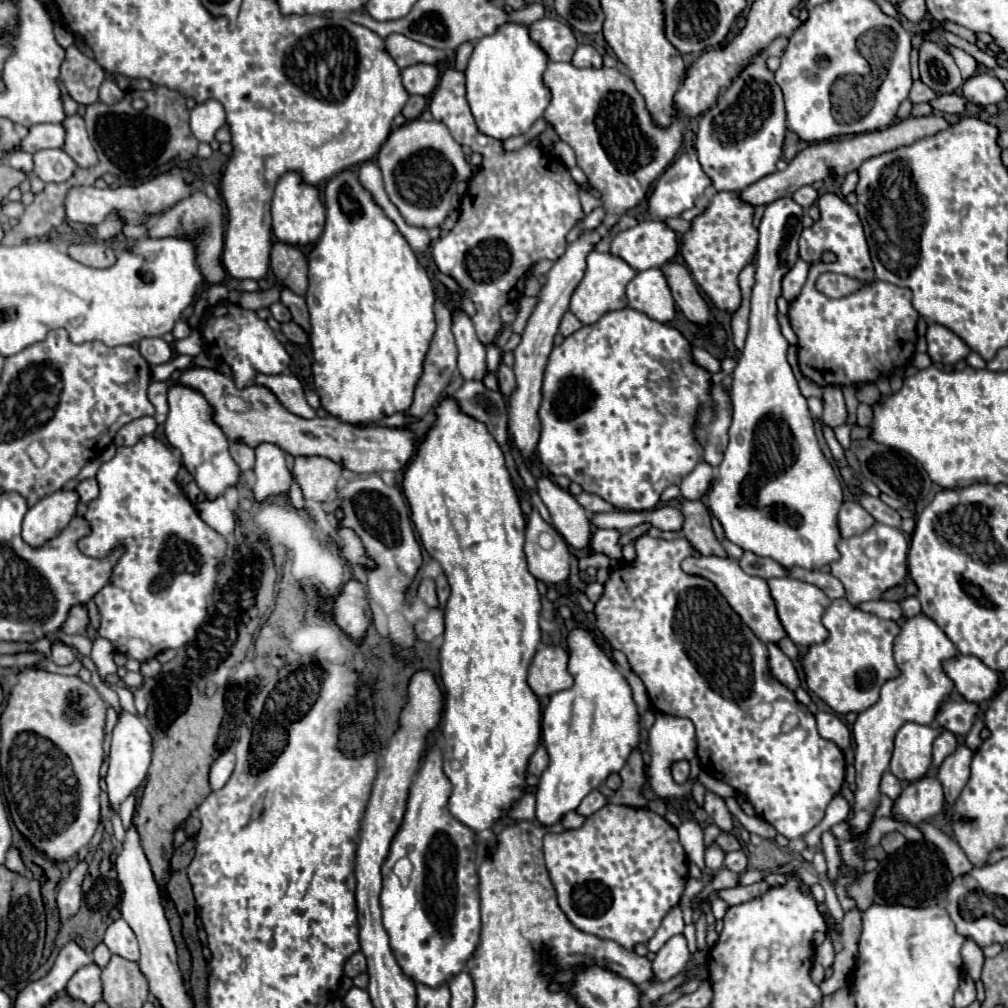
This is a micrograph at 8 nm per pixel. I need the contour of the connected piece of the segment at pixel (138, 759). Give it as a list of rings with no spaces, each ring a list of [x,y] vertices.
[[[121,710],[117,716],[117,724],[111,732],[111,750],[109,750],[109,770],[107,770],[107,794],[109,802],[117,808],[131,792],[135,792],[147,776],[147,768],[151,764],[151,734],[147,726],[127,710]]]

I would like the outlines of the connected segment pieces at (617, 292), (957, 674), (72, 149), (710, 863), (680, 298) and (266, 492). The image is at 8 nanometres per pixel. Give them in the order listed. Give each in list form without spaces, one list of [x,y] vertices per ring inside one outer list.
[[[591,252],[587,256],[587,270],[577,286],[569,310],[583,322],[583,324],[595,324],[603,314],[613,312],[613,310],[623,310],[627,306],[625,298],[625,286],[631,282],[631,278],[637,272],[621,258],[609,254],[609,252]]]
[[[955,654],[953,658],[943,662],[945,674],[953,680],[955,690],[969,702],[991,700],[999,686],[999,676],[995,670],[985,666],[975,656]]]
[[[79,114],[69,116],[63,120],[63,126],[67,130],[67,138],[65,138],[65,152],[77,162],[77,166],[81,168],[91,168],[97,164],[97,154],[95,148],[87,136],[83,118]]]
[[[713,844],[711,848],[705,850],[705,864],[707,868],[711,868],[713,872],[719,872],[723,868],[723,860],[725,860],[725,854],[717,848],[717,844]]]
[[[667,262],[661,266],[661,270],[667,278],[673,300],[681,308],[681,312],[695,324],[707,324],[711,320],[709,306],[699,294],[699,288],[695,286],[689,270],[679,262]]]
[[[261,444],[255,454],[255,500],[265,502],[271,496],[287,496],[293,478],[285,466],[285,452],[275,444]]]

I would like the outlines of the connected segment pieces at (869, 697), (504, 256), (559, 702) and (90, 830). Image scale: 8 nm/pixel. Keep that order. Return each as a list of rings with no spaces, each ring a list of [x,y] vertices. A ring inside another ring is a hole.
[[[847,598],[833,600],[823,614],[823,626],[829,638],[821,644],[809,646],[801,658],[807,686],[837,714],[863,712],[879,700],[881,686],[899,676],[899,666],[893,658],[893,642],[899,636],[899,624],[881,620],[875,614],[863,612],[853,606]]]
[[[447,68],[441,74],[429,110],[437,122],[443,122],[449,128],[455,142],[465,144],[483,156],[477,178],[469,180],[469,190],[461,198],[455,228],[431,244],[431,254],[437,268],[455,278],[475,304],[477,314],[473,316],[473,326],[479,340],[483,344],[493,344],[503,328],[499,308],[523,294],[527,274],[537,260],[557,260],[565,252],[567,234],[585,218],[585,212],[577,198],[577,184],[569,170],[565,172],[565,166],[557,156],[531,142],[509,152],[503,148],[501,140],[485,136],[475,126],[475,118],[465,98],[465,72]],[[473,188],[485,188],[485,198],[475,196],[471,200]],[[491,200],[497,210],[487,210]]]
[[[573,630],[567,638],[569,644],[569,672],[575,678],[573,688],[561,690],[551,696],[545,712],[543,712],[543,746],[549,752],[549,766],[541,774],[537,784],[537,806],[535,818],[541,826],[549,828],[553,824],[561,824],[567,812],[577,810],[579,802],[591,792],[597,790],[609,774],[619,772],[631,754],[631,750],[639,744],[639,712],[631,696],[631,688],[617,670],[617,666],[605,656],[605,652],[595,644],[593,636],[587,630]]]
[[[21,670],[19,672],[19,682],[17,686],[11,690],[9,696],[9,704],[5,708],[5,712],[1,714],[1,790],[3,796],[7,800],[11,818],[15,822],[15,826],[19,828],[19,832],[39,850],[43,850],[49,858],[53,860],[69,860],[71,856],[75,856],[79,850],[83,850],[99,824],[99,796],[101,796],[101,788],[99,788],[99,770],[103,764],[103,728],[105,728],[105,710],[107,704],[101,698],[101,694],[91,686],[85,684],[79,676],[61,676],[61,674],[51,674],[51,672],[43,672],[43,670]]]

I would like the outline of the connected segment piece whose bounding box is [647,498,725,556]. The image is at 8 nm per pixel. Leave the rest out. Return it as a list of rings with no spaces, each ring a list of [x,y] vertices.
[[[681,498],[681,512],[685,516],[683,528],[676,532],[660,531],[652,527],[647,534],[652,537],[658,537],[666,540],[675,538],[685,538],[691,542],[691,546],[695,550],[699,550],[701,554],[711,554],[711,556],[725,556],[723,546],[717,542],[717,538],[713,536],[711,530],[711,518],[707,506],[699,500],[685,500]]]

